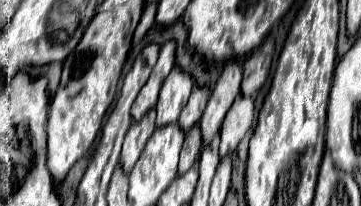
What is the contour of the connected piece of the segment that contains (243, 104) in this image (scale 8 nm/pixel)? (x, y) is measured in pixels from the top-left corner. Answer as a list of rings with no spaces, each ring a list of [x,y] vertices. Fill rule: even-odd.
[[[239,95],[233,101],[233,105],[227,111],[225,121],[221,125],[221,147],[219,147],[221,157],[231,155],[235,151],[239,141],[251,129],[253,117],[255,117],[255,101],[253,101],[253,97]]]

